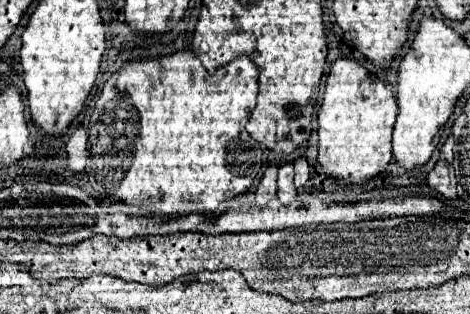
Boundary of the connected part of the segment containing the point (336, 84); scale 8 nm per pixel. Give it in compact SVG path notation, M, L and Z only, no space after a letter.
M339 56L329 70L323 104L317 114L317 148L325 174L337 178L341 184L361 184L381 174L393 158L391 132L395 116L397 102L391 84L373 76L355 58Z

